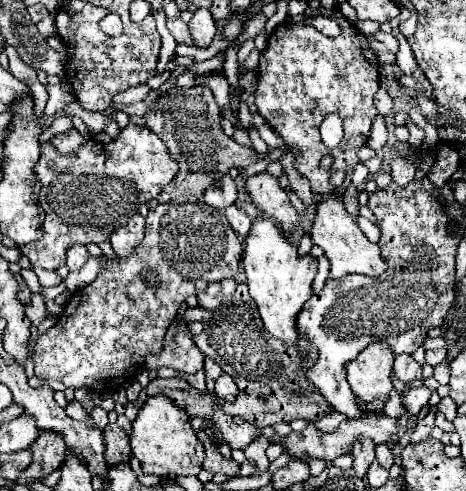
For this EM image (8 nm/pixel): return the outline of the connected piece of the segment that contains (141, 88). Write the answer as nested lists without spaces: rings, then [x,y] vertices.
[[[141,84],[135,87],[130,87],[124,92],[117,93],[113,97],[112,101],[129,101],[130,103],[135,103],[144,100],[148,96],[149,92],[149,87],[147,87],[145,84]]]

